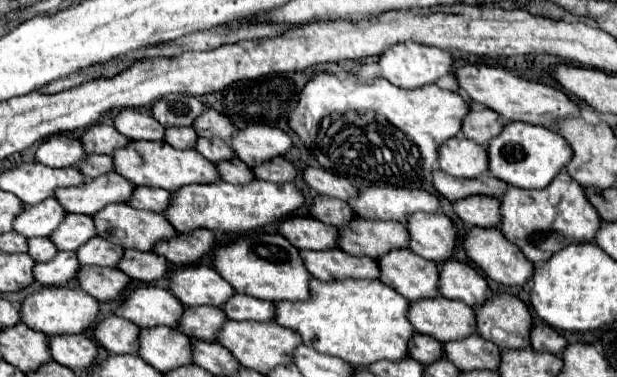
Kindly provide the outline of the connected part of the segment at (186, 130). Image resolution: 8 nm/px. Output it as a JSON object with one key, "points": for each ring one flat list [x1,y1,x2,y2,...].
{"points":[[167,127,165,129,165,143,175,149,193,149,197,133,191,127]]}

